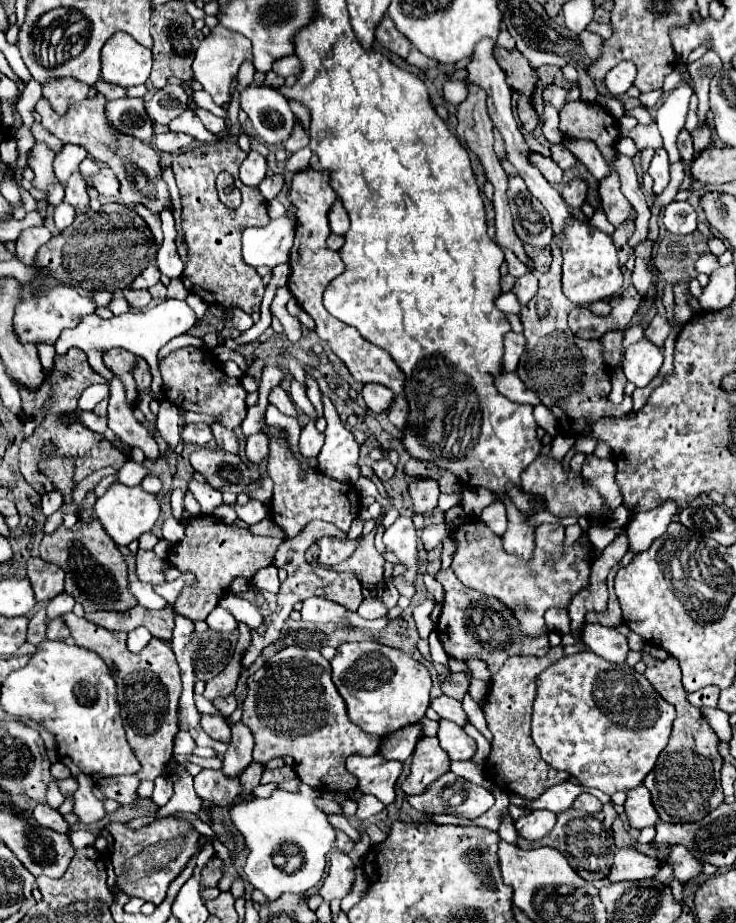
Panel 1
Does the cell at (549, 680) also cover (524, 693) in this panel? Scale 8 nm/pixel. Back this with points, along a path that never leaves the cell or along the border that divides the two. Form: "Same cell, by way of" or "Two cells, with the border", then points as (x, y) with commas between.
Two cells, with the border (564, 657), (539, 674), (539, 677), (536, 679), (536, 698), (533, 704), (531, 736), (535, 741), (536, 747), (540, 750), (541, 758), (553, 768)

